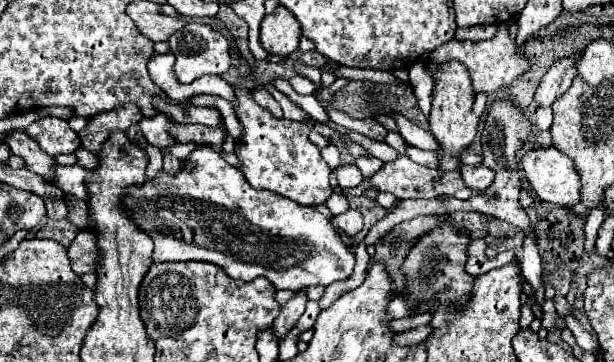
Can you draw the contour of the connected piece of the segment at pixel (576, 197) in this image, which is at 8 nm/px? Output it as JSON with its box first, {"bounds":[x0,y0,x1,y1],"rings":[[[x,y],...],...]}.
{"bounds":[522,148,580,208],"rings":[[[536,148],[522,158],[524,174],[540,200],[562,208],[580,202],[580,178],[574,162],[556,148]]]}

